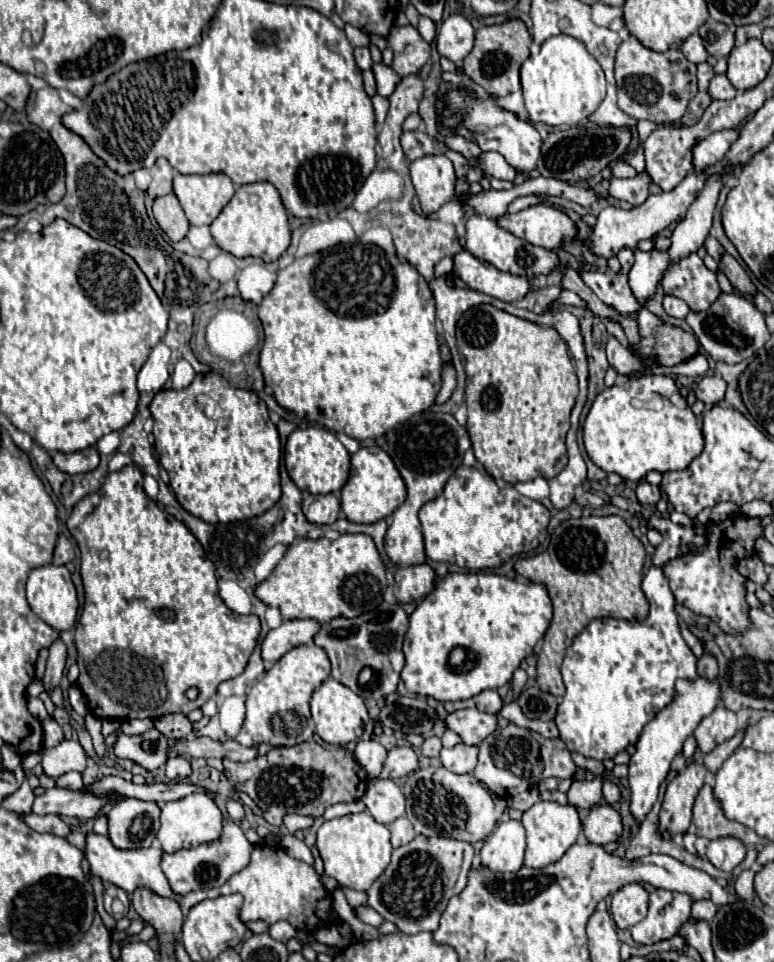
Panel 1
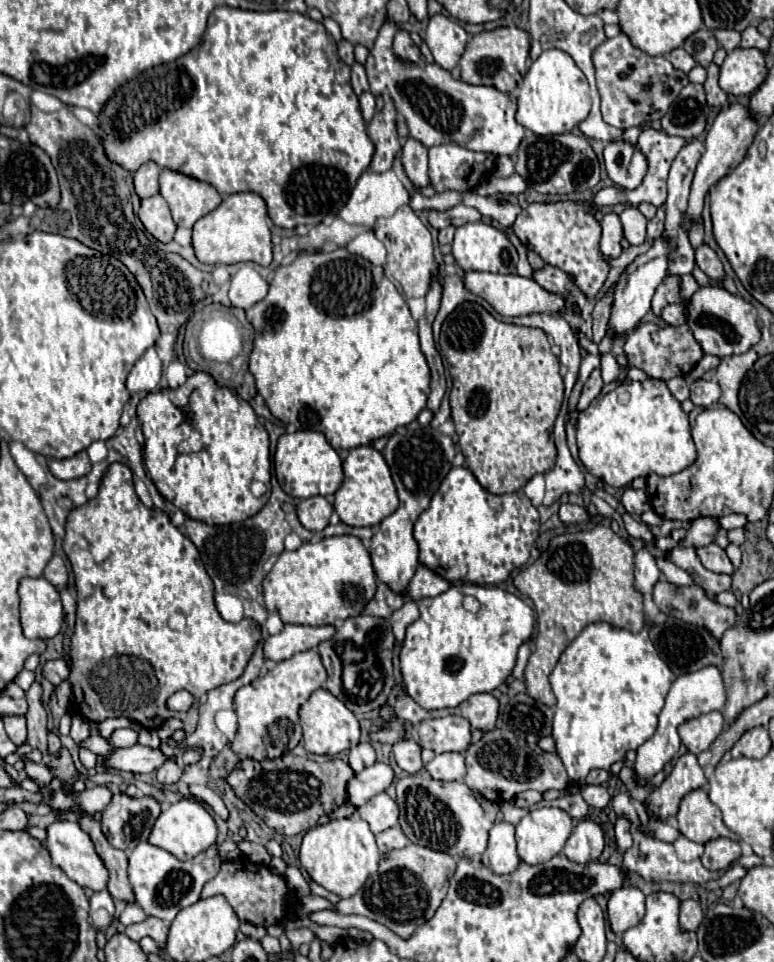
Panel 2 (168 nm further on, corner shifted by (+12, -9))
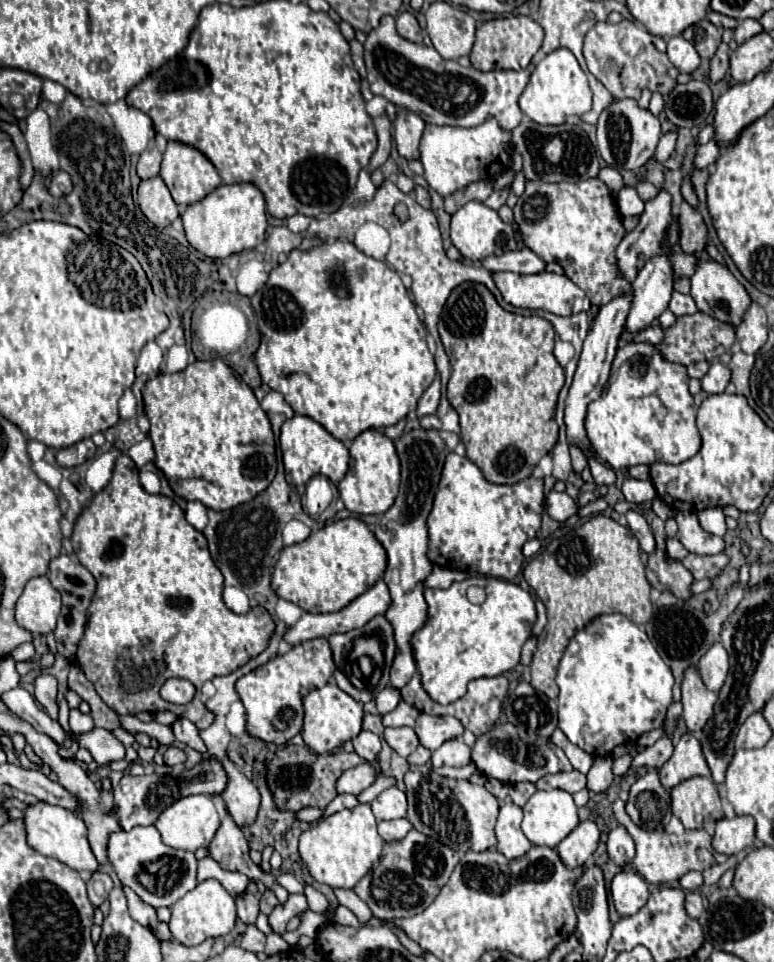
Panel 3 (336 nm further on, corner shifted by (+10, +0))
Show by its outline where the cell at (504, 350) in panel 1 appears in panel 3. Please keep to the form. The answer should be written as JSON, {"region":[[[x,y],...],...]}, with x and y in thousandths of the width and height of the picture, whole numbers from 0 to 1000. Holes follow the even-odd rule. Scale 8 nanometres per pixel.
{"region":[[[599,293],[589,297],[576,312],[566,335],[566,345],[584,378],[579,416],[594,432],[594,453],[602,464],[602,474],[636,503],[667,503],[682,497],[687,486],[716,466],[721,457],[721,443],[713,439],[713,435],[721,410],[729,401],[729,387],[716,372],[718,347],[713,337],[698,328],[654,324],[628,297]]]}

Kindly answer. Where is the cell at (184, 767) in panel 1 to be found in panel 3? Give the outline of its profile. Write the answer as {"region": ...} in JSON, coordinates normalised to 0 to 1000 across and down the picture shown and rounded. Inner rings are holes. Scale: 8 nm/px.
{"region":[[[220,775],[214,782],[212,782],[212,794],[214,796],[227,796],[227,794],[238,794],[240,792],[240,784],[227,778],[227,775]]]}

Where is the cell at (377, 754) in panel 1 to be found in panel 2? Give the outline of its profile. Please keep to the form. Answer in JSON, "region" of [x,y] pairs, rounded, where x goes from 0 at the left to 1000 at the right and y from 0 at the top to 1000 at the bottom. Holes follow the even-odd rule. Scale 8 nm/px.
{"region":[[[463,772],[460,777],[452,779],[450,793],[457,799],[457,804],[465,804],[470,797],[478,797],[483,791],[486,791],[486,783],[478,772]]]}

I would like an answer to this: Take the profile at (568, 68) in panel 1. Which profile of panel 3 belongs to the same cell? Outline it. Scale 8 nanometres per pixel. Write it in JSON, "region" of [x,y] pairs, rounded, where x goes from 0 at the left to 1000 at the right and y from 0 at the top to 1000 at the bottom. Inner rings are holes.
{"region":[[[734,50],[705,56],[687,73],[682,89],[672,100],[672,114],[695,129],[729,129],[736,121],[752,121],[765,112],[765,94],[744,58]]]}

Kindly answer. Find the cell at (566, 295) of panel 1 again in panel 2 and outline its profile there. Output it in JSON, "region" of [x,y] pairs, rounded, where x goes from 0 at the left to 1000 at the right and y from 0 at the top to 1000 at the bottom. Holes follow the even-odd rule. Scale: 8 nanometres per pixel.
{"region":[[[832,336],[822,344],[809,348],[809,359],[806,359],[809,371],[814,375],[814,381],[829,384],[835,390],[848,392],[848,394],[871,394],[871,392],[884,392],[889,390],[899,377],[910,371],[910,365],[904,357],[897,352],[894,344],[889,338],[845,338],[845,336]]]}

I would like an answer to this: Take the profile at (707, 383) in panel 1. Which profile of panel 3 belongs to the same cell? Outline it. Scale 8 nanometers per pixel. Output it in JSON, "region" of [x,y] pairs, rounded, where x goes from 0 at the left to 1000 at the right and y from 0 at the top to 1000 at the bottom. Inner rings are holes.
{"region":[[[920,378],[917,385],[907,391],[907,405],[915,410],[933,410],[943,397],[943,385],[935,378]]]}

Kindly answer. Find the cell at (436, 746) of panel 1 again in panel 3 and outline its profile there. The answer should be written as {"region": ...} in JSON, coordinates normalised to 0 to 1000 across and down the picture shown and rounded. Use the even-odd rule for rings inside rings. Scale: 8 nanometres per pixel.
{"region":[[[499,757],[496,767],[504,773],[504,778],[514,782],[519,788],[527,788],[543,773],[532,757]]]}

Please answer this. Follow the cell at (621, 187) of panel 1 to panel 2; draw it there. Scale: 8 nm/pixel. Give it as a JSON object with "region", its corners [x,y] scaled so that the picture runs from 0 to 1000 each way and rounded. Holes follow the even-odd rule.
{"region":[[[804,142],[788,147],[780,153],[780,172],[786,184],[806,196],[822,196],[837,176],[835,161]]]}

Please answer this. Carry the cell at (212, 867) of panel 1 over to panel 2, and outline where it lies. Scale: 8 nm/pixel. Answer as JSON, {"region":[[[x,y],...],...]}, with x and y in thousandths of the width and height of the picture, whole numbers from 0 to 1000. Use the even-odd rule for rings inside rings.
{"region":[[[181,876],[173,880],[173,885],[165,891],[165,914],[173,926],[173,935],[176,939],[181,939],[189,951],[222,957],[233,945],[258,935],[258,926],[264,918],[279,910],[279,903],[284,903],[287,897],[289,895],[284,893],[279,878],[274,878],[271,883],[243,895],[233,895],[222,887],[207,880],[199,880],[194,876]]]}

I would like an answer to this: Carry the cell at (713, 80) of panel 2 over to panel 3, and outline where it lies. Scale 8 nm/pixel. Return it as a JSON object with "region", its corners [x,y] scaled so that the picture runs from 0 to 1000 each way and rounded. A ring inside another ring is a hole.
{"region":[[[930,46],[925,56],[917,60],[917,83],[930,85],[941,75],[941,46]]]}

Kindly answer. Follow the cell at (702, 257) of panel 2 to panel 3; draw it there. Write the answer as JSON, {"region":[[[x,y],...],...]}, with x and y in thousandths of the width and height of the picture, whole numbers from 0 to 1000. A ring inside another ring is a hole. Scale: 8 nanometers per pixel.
{"region":[[[881,210],[876,229],[879,229],[879,258],[881,258],[881,262],[907,264],[917,249],[915,249],[915,239],[912,239],[912,233],[910,233],[904,220],[897,218],[894,214],[889,214],[886,210]]]}

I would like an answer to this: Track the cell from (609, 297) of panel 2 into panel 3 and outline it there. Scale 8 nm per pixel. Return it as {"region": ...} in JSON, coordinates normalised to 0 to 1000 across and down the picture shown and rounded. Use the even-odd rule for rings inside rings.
{"region":[[[853,200],[845,208],[835,210],[835,218],[827,225],[824,235],[814,243],[809,243],[796,258],[798,283],[806,291],[822,291],[824,277],[829,279],[829,274],[835,274],[835,270],[840,270],[842,266],[863,262],[860,258],[855,258],[855,247],[866,231],[866,202]]]}

